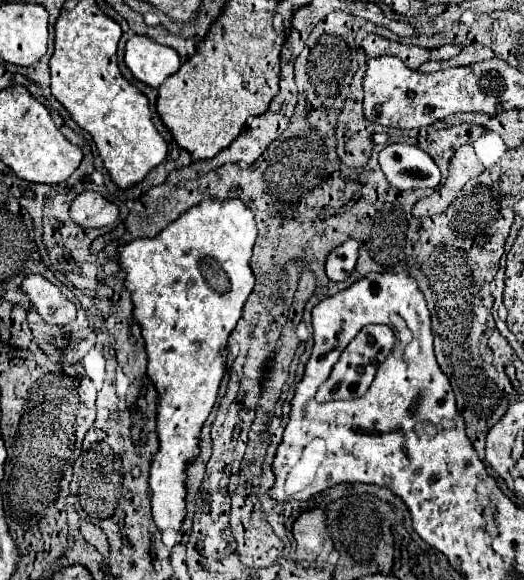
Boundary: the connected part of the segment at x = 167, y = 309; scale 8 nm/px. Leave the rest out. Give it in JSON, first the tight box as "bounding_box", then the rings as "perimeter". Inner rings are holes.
{"bounding_box":[117,198,257,532],"perimeter":[[[203,198],[199,204],[191,206],[187,212],[183,212],[175,222],[171,222],[169,226],[165,226],[155,238],[139,238],[133,240],[125,246],[121,246],[117,250],[117,260],[119,260],[119,268],[125,272],[125,286],[131,294],[133,300],[133,318],[139,322],[141,326],[141,334],[145,340],[145,350],[147,350],[147,378],[153,382],[155,390],[157,390],[157,438],[159,438],[159,450],[151,462],[151,472],[149,472],[149,486],[151,486],[151,508],[153,508],[153,520],[157,524],[157,528],[161,532],[165,530],[179,530],[183,516],[185,516],[185,464],[197,456],[197,438],[199,438],[199,430],[203,426],[203,422],[207,420],[215,398],[217,398],[217,390],[219,390],[219,382],[223,378],[225,372],[225,362],[227,362],[227,338],[233,332],[237,320],[241,318],[243,306],[247,296],[253,290],[255,278],[251,272],[251,256],[253,256],[253,246],[257,242],[257,226],[253,220],[253,214],[249,210],[249,206],[243,206],[243,202],[239,202],[237,198],[231,200],[219,200],[219,198]]]}

